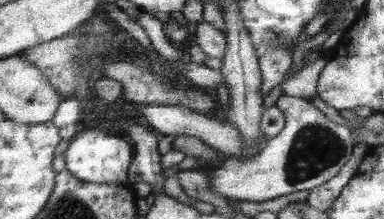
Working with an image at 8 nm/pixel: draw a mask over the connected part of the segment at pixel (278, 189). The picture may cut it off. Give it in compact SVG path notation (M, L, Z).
M281 94L275 100L275 104L283 115L283 128L270 139L266 139L263 147L253 157L240 160L239 158L225 158L219 167L213 168L208 176L210 191L230 201L250 200L251 202L263 202L277 196L308 190L323 184L333 178L337 171L347 162L352 155L354 142L352 134L345 125L331 122L309 101L302 98L290 97Z

